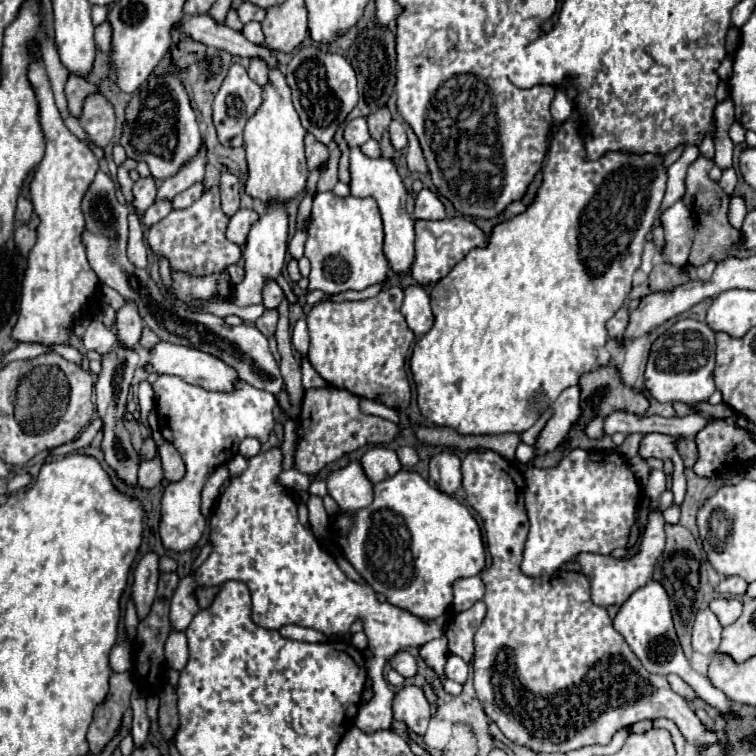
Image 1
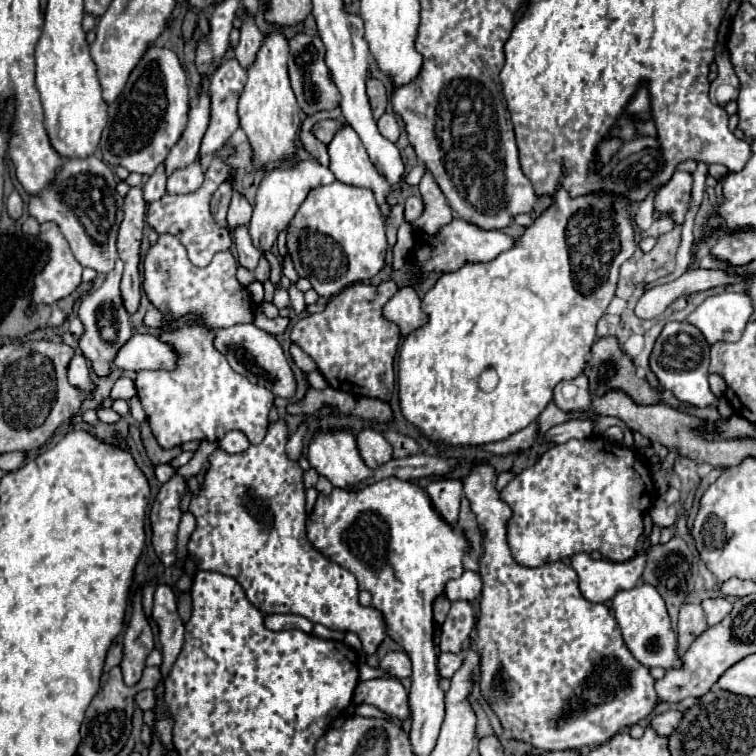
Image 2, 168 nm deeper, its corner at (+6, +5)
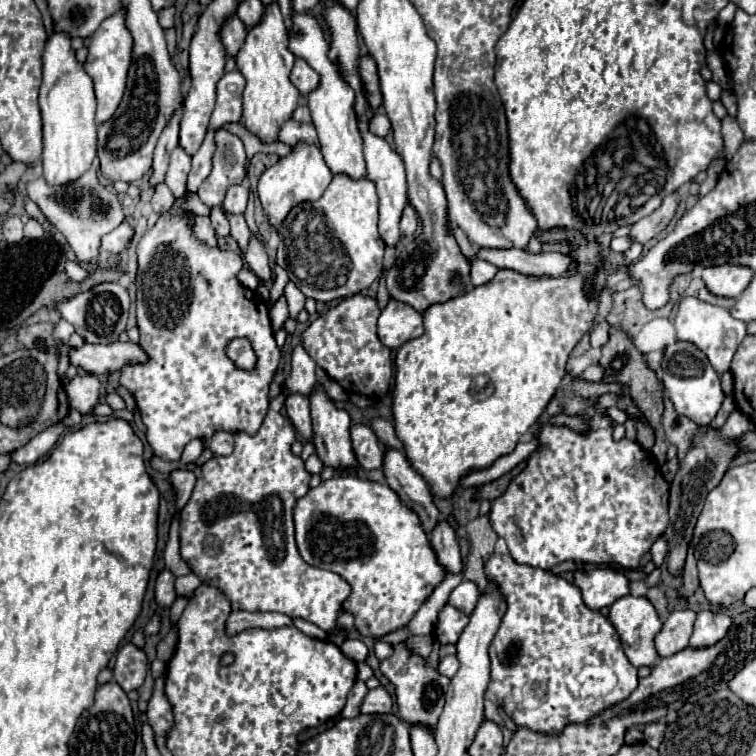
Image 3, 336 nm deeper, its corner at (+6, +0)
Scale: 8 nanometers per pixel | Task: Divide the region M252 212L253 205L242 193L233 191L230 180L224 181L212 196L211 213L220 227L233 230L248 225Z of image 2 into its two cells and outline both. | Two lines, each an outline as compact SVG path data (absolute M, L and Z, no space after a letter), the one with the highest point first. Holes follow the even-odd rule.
M227 180L218 187L218 190L212 196L211 213L216 224L220 227L228 228L227 213L232 195L232 184L230 180Z
M233 191L227 213L229 230L233 230L238 226L248 225L252 212L253 205L248 202L248 199L242 193Z

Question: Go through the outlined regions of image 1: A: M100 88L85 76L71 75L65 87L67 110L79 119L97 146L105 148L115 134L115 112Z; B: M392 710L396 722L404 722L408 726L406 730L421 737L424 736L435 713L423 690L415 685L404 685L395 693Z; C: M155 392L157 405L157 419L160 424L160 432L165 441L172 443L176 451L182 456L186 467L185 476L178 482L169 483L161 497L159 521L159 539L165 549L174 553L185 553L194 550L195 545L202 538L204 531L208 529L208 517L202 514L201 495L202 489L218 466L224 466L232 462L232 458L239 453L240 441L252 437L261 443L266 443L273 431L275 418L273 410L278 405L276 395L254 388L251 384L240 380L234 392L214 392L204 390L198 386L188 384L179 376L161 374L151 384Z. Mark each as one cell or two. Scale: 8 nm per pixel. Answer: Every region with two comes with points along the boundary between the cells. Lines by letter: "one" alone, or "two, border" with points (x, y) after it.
A: two, border (99, 93), (96, 92), (90, 95), (83, 102), (79, 119)
B: one
C: one

